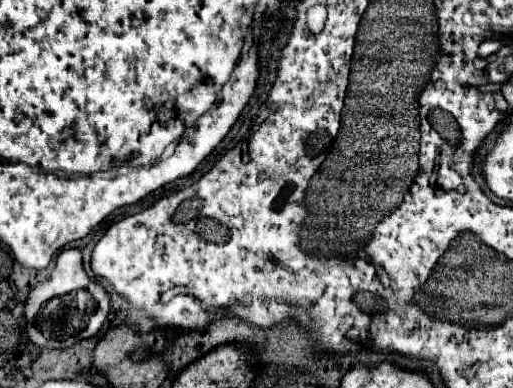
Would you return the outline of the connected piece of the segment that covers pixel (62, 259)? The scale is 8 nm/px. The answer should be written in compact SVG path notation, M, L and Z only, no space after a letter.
M66 249L56 257L56 267L50 277L28 293L24 305L24 331L28 341L40 349L64 349L94 337L108 313L110 299L104 287L84 273L82 253L78 249Z

